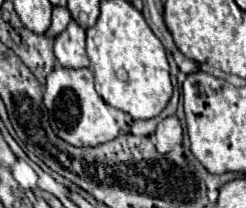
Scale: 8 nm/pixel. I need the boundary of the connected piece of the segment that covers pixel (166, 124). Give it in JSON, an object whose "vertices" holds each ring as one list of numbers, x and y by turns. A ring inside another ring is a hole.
{"vertices":[[169,116,169,118,161,120,161,122,157,124,155,138,157,138,157,150,159,150,161,154,167,154,175,144,181,144,183,128,181,128,181,124,179,124,179,118,177,118,177,116]]}

